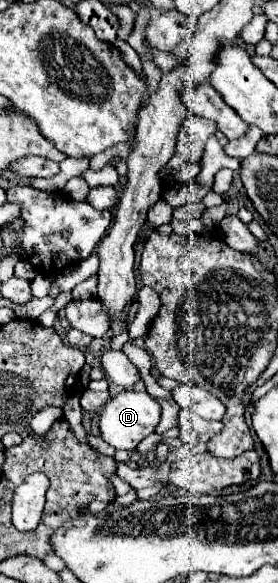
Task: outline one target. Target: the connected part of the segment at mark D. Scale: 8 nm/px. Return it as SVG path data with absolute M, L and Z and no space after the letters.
M120 391L100 411L98 429L100 429L100 437L114 449L132 451L138 447L142 439L146 439L156 429L158 421L160 421L160 405L152 395L136 393L136 391Z

